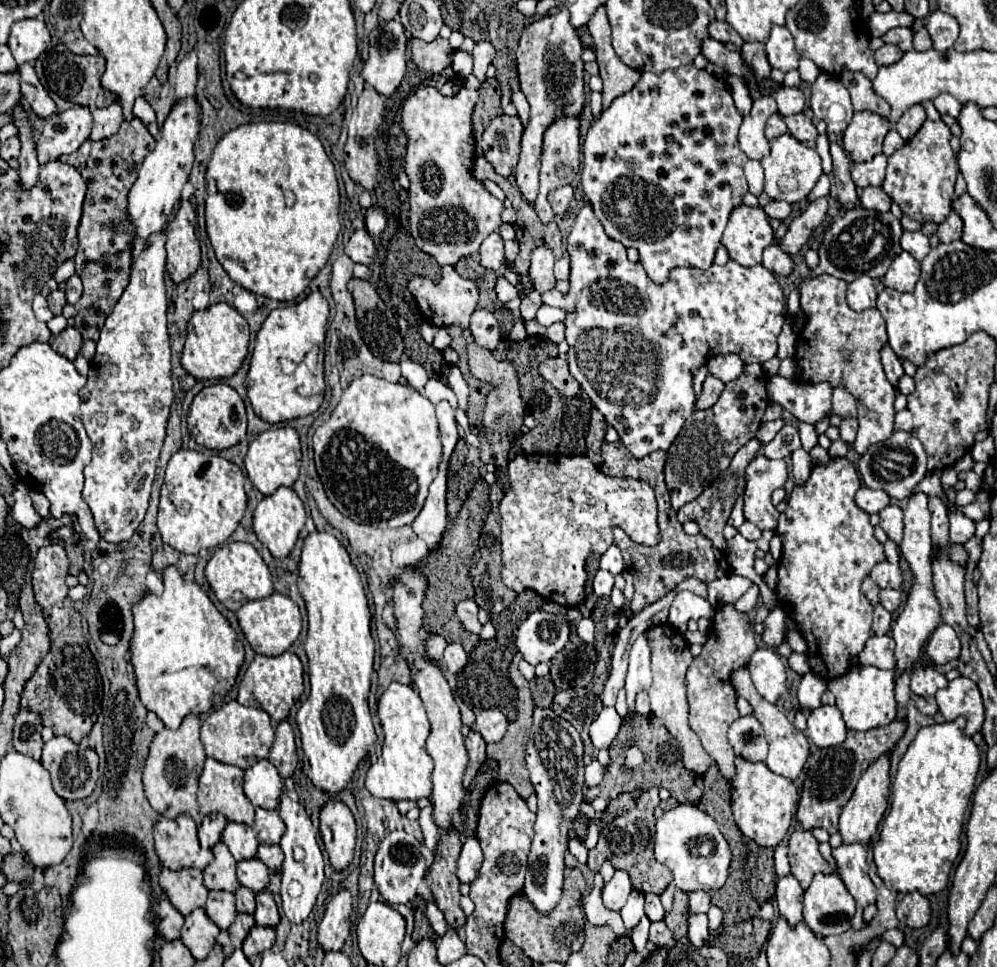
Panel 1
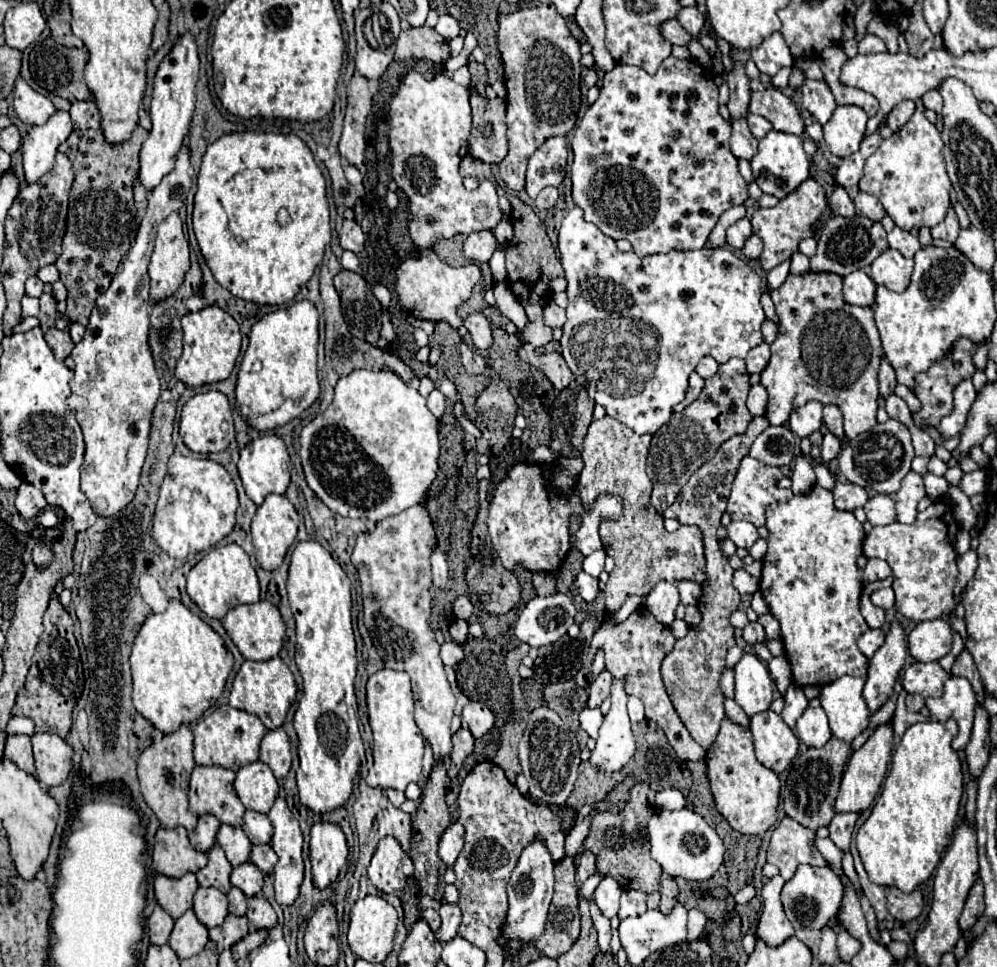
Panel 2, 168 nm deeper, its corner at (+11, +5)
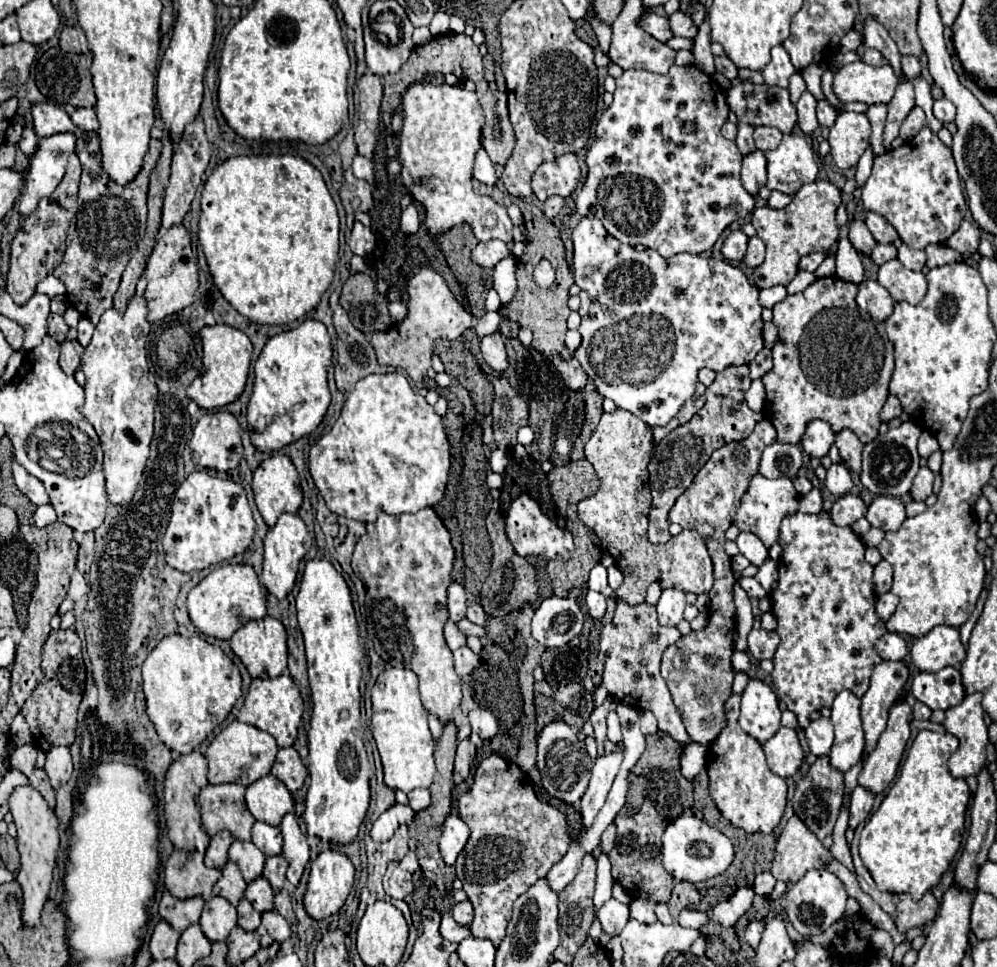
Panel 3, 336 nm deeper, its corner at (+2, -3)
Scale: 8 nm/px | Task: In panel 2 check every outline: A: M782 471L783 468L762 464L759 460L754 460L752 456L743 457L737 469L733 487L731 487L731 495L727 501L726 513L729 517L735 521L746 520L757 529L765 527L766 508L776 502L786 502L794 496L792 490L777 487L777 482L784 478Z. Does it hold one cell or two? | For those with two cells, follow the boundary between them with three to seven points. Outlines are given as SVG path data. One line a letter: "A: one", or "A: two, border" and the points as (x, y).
A: one

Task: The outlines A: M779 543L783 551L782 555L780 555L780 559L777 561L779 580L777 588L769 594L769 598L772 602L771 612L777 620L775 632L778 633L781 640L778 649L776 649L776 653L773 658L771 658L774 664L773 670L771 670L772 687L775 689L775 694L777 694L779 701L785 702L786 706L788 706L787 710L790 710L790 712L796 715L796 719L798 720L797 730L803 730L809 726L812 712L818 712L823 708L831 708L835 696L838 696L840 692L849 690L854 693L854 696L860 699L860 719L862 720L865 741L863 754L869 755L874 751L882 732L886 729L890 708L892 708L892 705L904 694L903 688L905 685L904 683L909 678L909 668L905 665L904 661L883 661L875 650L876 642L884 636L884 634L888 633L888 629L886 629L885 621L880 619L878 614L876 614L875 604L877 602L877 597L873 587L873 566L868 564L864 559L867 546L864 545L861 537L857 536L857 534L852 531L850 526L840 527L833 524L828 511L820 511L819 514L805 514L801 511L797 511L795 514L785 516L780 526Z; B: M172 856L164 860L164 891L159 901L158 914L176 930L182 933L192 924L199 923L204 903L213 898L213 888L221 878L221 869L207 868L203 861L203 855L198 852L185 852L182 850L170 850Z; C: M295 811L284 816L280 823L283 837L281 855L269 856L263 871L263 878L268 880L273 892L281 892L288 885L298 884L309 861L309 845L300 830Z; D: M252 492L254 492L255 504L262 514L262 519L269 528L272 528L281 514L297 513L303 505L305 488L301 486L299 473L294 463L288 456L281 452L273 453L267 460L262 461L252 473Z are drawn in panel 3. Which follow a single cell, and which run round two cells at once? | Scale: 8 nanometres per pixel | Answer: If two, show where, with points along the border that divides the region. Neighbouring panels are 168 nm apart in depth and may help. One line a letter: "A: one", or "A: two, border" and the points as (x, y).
A: two, border (883, 661), (871, 672), (867, 689), (860, 699)
B: two, border (164, 890), (181, 899), (199, 895), (204, 902)
C: two, border (280, 855), (288, 864), (285, 871), (286, 884)
D: one

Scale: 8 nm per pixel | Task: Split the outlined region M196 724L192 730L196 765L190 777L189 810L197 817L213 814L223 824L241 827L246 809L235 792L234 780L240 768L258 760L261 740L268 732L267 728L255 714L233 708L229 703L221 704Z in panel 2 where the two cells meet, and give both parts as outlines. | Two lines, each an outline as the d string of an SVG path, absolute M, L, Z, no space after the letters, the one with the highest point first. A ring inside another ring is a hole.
M229 703L221 704L211 714L201 717L196 724L192 730L192 749L196 765L222 766L236 773L240 768L258 760L261 740L268 732L258 716L233 708Z
M195 765L188 793L190 812L197 817L213 814L223 824L241 827L246 809L235 792L235 777L230 768Z

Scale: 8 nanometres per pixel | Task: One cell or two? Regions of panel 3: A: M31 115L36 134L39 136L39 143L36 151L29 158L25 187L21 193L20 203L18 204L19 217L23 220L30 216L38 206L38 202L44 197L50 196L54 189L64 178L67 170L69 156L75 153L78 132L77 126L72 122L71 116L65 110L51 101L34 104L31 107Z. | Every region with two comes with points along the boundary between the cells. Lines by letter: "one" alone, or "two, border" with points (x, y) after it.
A: two, border (75, 134), (64, 131), (39, 137)

